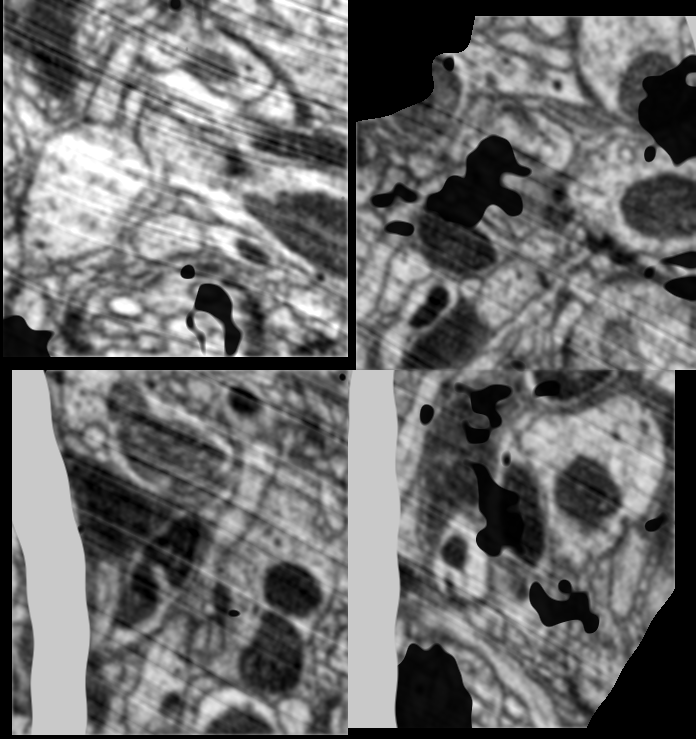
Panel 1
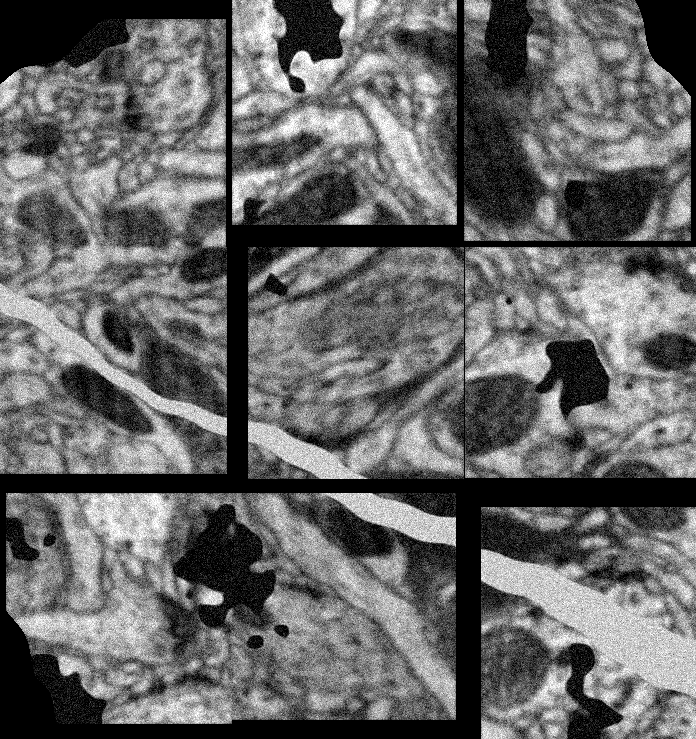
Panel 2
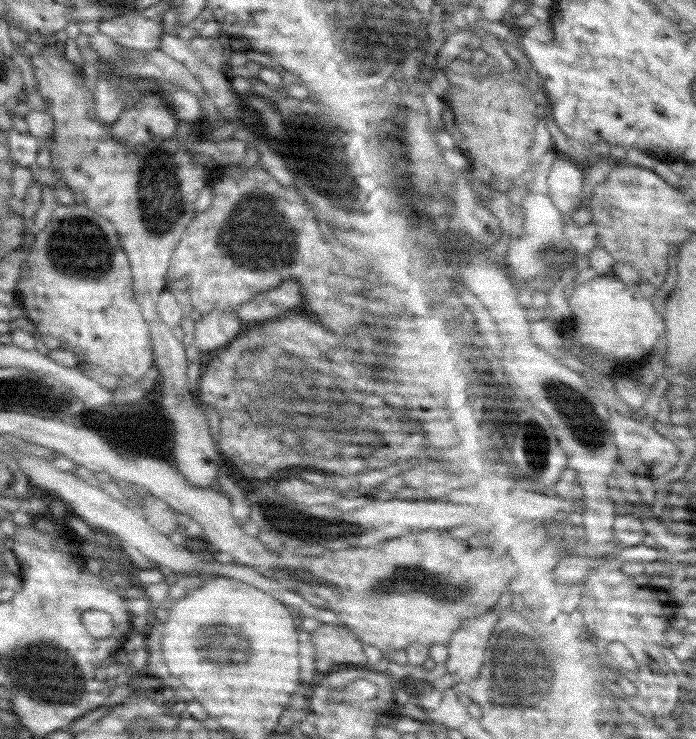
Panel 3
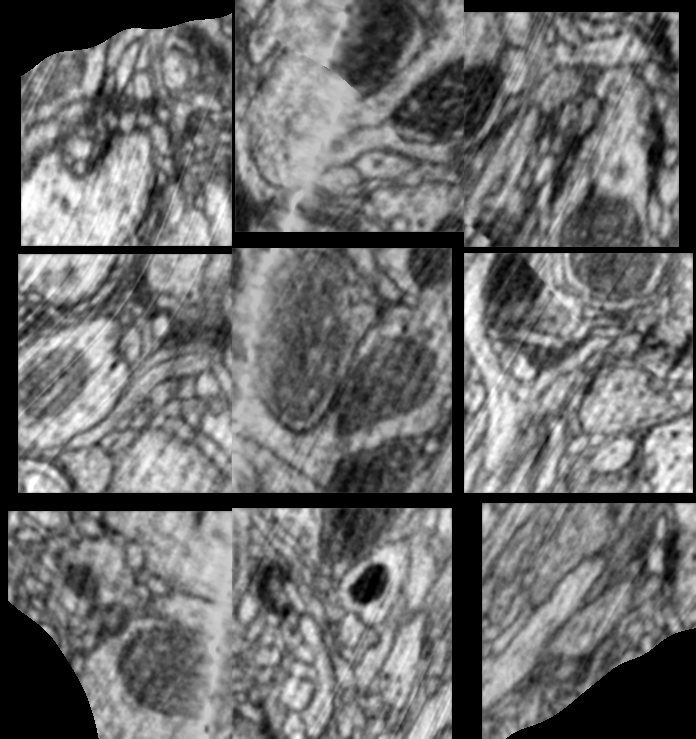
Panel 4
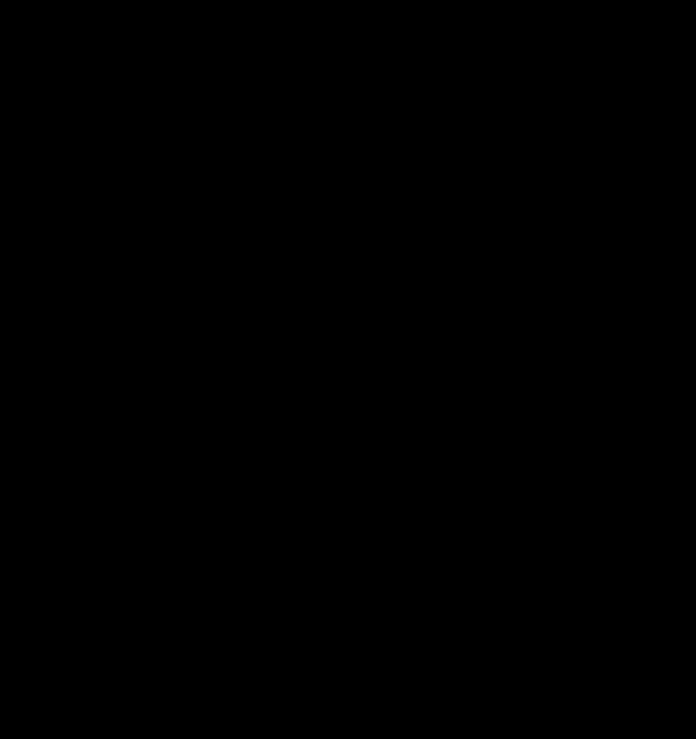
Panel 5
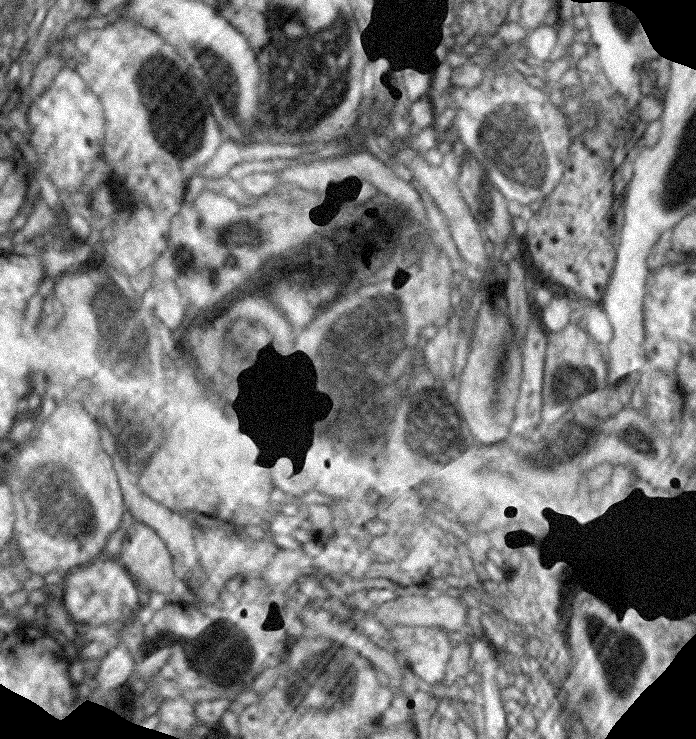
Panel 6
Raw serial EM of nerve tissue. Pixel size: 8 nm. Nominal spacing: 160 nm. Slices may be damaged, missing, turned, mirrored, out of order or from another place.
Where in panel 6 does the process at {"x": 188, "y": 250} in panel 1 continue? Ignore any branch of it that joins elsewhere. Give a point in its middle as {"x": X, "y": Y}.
{"x": 143, "y": 552}

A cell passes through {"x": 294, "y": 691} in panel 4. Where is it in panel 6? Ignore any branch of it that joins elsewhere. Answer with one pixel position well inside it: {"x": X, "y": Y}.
{"x": 457, "y": 664}

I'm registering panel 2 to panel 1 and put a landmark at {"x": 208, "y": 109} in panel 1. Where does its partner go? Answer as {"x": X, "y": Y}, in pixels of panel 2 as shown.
{"x": 296, "y": 205}

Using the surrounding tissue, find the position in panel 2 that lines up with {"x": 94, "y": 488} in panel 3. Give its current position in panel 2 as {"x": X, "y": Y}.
{"x": 479, "y": 109}

